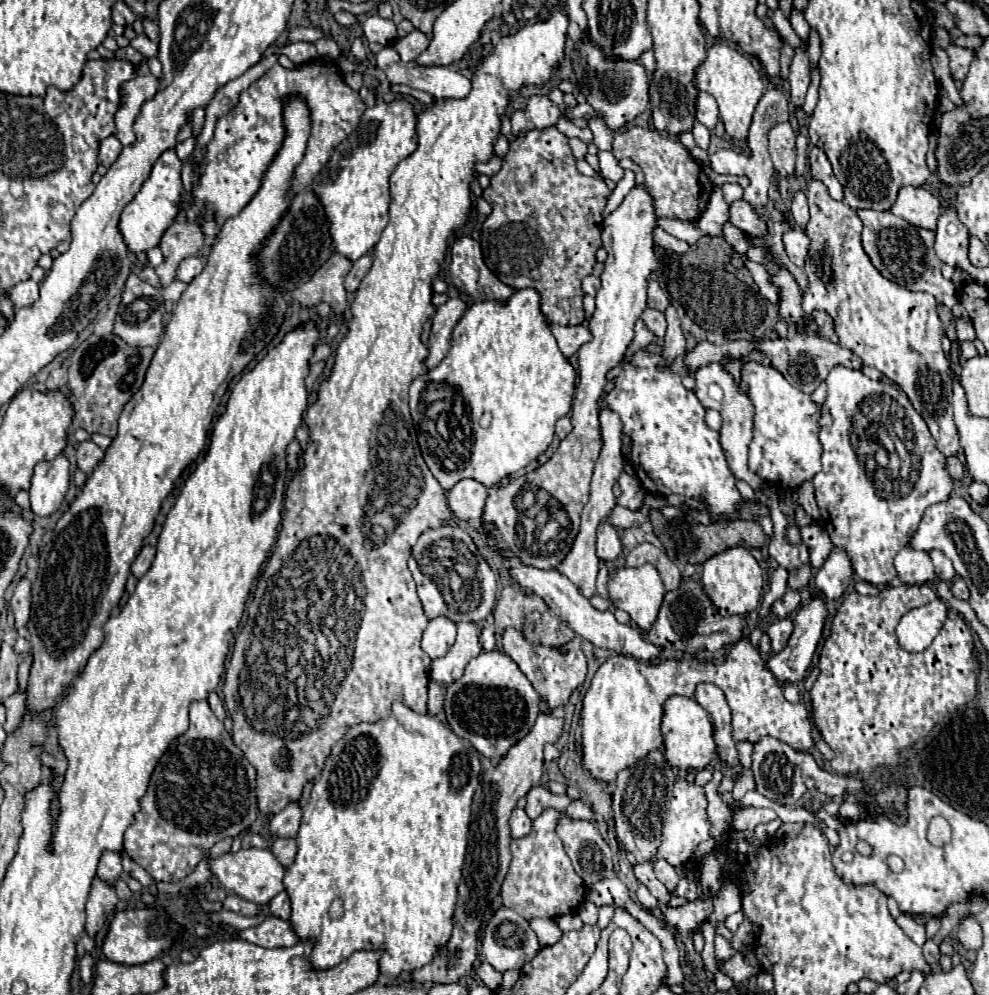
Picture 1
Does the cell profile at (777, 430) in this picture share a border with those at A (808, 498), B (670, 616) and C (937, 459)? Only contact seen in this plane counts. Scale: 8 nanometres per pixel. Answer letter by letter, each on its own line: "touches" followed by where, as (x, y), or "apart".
A: touches (802, 483)
B: apart
C: touches (819, 442)

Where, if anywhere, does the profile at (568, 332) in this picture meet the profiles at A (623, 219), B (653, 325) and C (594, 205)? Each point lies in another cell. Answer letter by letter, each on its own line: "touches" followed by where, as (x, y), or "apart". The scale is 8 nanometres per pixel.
A: touches (587, 341)
B: apart
C: touches (565, 325)

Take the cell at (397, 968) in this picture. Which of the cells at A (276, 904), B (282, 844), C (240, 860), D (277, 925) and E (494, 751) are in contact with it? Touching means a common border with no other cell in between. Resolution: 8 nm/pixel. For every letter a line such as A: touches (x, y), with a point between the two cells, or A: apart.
A: touches (289, 902)
B: touches (295, 855)
C: touches (282, 879)
D: touches (293, 931)
E: touches (464, 740)

